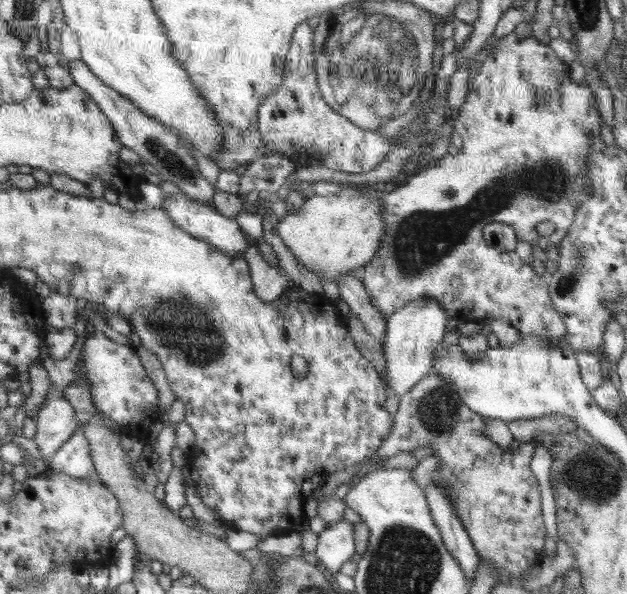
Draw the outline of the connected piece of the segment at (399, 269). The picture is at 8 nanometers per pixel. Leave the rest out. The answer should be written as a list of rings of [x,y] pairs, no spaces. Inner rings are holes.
[[[510,32],[508,36],[504,36],[502,40],[498,40],[498,42],[494,45],[490,52],[490,56],[484,60],[484,64],[482,64],[482,68],[478,72],[478,75],[471,79],[471,85],[468,88],[468,94],[466,95],[466,101],[462,103],[460,106],[460,110],[458,116],[454,117],[452,120],[452,126],[455,128],[456,132],[460,134],[462,138],[462,148],[459,150],[458,154],[452,156],[448,153],[440,158],[439,163],[436,165],[429,165],[429,166],[422,166],[421,168],[417,169],[414,173],[409,175],[408,181],[403,186],[398,187],[396,190],[385,189],[384,192],[380,192],[380,190],[371,190],[366,187],[361,188],[361,192],[363,194],[367,194],[367,196],[371,196],[371,198],[381,198],[381,202],[383,202],[383,219],[387,225],[387,232],[384,234],[383,242],[380,245],[379,252],[375,254],[375,257],[372,258],[370,262],[364,266],[364,273],[362,283],[364,283],[364,289],[368,291],[370,294],[370,303],[375,307],[380,309],[380,313],[384,315],[384,319],[388,320],[392,314],[398,312],[398,310],[404,308],[404,305],[411,304],[412,301],[416,301],[418,299],[436,299],[436,301],[440,302],[440,305],[444,307],[444,310],[447,311],[447,319],[449,321],[456,322],[474,322],[474,324],[482,324],[486,326],[490,326],[492,332],[500,339],[500,346],[512,346],[514,343],[522,342],[522,338],[526,338],[526,336],[538,336],[538,338],[542,338],[545,343],[556,344],[556,342],[560,342],[562,338],[565,338],[566,328],[565,324],[562,322],[560,313],[557,311],[555,306],[552,304],[551,296],[549,295],[549,288],[548,288],[548,279],[547,277],[542,277],[534,271],[531,264],[525,263],[525,261],[521,260],[520,257],[516,254],[514,250],[508,252],[500,252],[496,250],[496,248],[492,248],[492,246],[488,246],[486,242],[484,242],[483,232],[482,229],[484,228],[485,224],[490,224],[490,222],[504,222],[504,224],[508,224],[515,230],[515,234],[518,240],[522,240],[524,242],[528,242],[531,245],[538,246],[538,248],[542,248],[542,250],[546,250],[548,248],[554,248],[556,245],[562,244],[562,240],[567,236],[567,233],[570,232],[571,225],[575,222],[575,216],[578,210],[593,196],[593,192],[590,191],[590,185],[586,182],[586,175],[584,172],[588,169],[590,165],[590,158],[588,158],[588,154],[591,150],[591,145],[594,140],[600,140],[600,126],[602,126],[602,116],[600,116],[600,112],[596,110],[596,100],[594,100],[594,94],[592,94],[592,90],[587,86],[580,86],[578,82],[574,82],[572,78],[570,78],[570,68],[556,56],[556,52],[548,45],[545,46],[542,43],[538,42],[536,38],[530,37],[526,38],[526,40],[518,40],[516,38],[516,34],[514,32]],[[550,221],[554,223],[555,230],[551,235],[541,236],[536,232],[536,226],[539,222]]]

